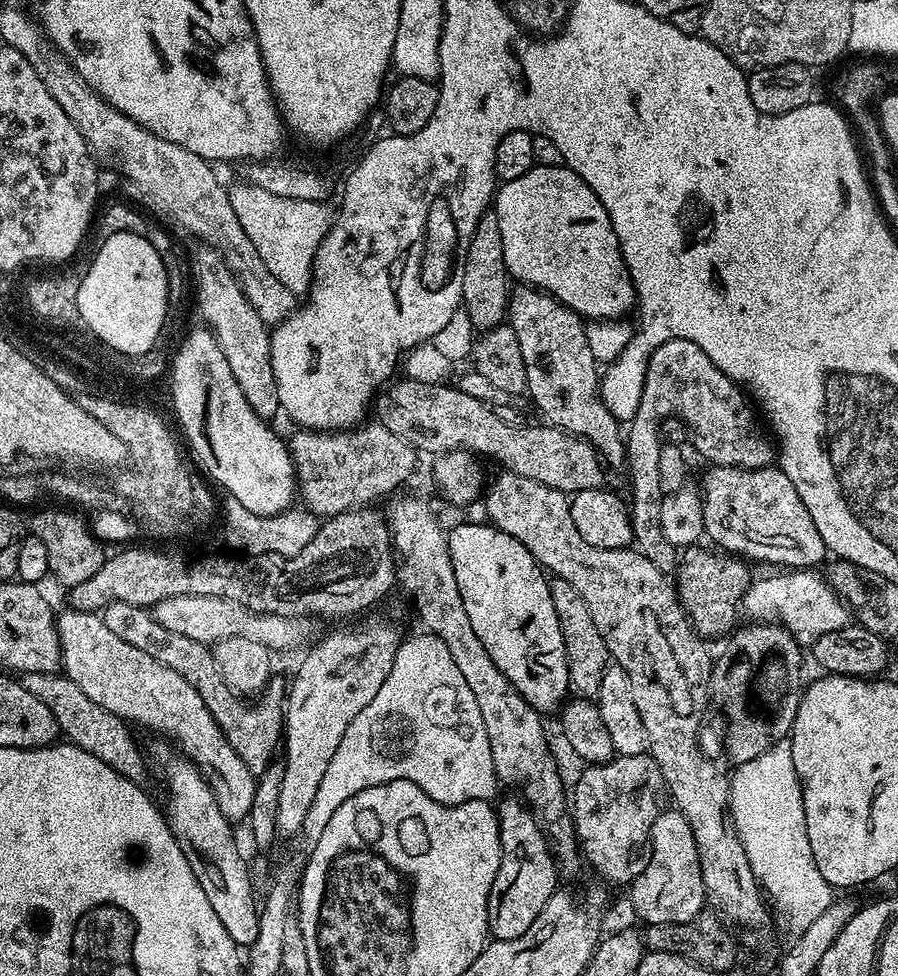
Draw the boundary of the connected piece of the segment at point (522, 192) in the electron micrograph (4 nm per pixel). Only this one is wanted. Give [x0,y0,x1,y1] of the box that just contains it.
[494,164,636,322]

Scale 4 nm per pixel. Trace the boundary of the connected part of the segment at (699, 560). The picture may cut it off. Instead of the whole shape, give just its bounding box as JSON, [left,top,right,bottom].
[674,546,754,637]

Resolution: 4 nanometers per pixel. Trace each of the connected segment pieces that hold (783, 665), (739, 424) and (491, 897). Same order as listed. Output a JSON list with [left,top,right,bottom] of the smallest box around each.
[[710,622,806,765],[625,339,776,468],[488,799,558,940]]

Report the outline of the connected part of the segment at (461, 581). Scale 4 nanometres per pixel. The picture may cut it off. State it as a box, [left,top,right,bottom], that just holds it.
[446,523,570,713]

